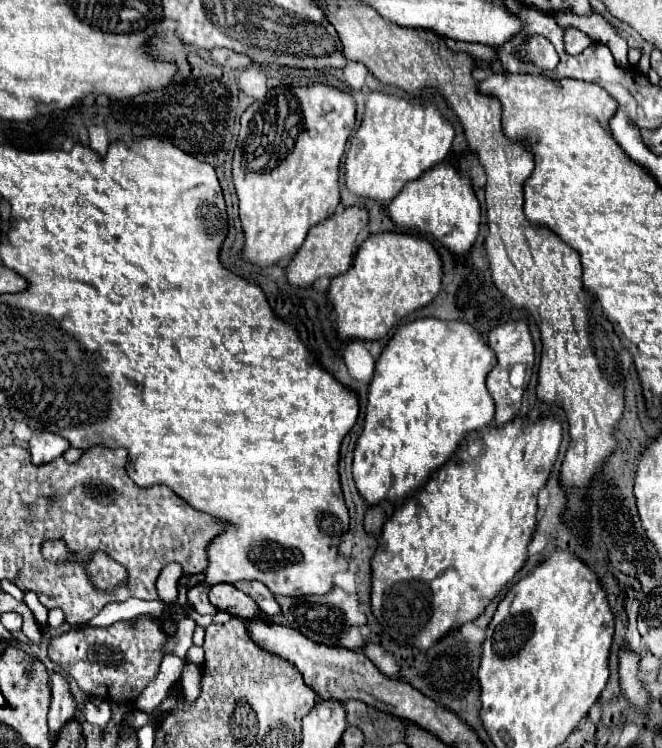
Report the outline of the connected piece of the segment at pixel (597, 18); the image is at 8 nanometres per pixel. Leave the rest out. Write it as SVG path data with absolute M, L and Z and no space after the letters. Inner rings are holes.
M592 8L590 16L580 16L571 11L561 11L555 16L556 22L562 28L569 27L569 25L590 34L596 42L602 42L610 48L610 52L614 54L614 60L618 62L618 66L622 68L628 68L628 58L626 58L626 52L628 52L628 46L626 46L626 40L616 32L616 28L600 14Z

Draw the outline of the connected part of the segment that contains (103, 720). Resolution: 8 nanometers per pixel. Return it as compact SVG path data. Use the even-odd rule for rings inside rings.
M92 698L92 700L88 700L82 712L84 712L86 720L88 720L90 724L98 726L102 732L106 730L108 722L110 722L110 718L112 718L112 708L110 708L110 704L108 704L106 700L102 700L102 698Z

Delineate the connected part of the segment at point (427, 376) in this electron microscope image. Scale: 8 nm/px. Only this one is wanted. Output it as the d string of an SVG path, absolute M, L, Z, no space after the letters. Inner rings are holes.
M422 318L422 320L414 320L414 322L406 322L402 324L394 336L388 340L386 348L382 350L378 362L376 362L376 370L374 370L374 378L370 382L370 392L368 392L368 406L366 406L366 422L364 422L364 432L358 438L356 450L354 450L354 482L360 490L360 494L364 496L364 500L368 504L378 504L380 500L388 498L388 500L404 500L408 496L412 496L428 478L434 470L438 470L442 464L446 464L446 460L450 460L450 456L458 450L460 442L466 438L466 434L470 430L478 430L484 428L492 422L494 418L494 400L486 390L486 376L488 372L496 366L496 354L494 350L490 350L488 342L466 322L444 322L438 318Z

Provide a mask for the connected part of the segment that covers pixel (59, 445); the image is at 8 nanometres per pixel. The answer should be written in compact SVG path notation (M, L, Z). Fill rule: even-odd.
M34 430L34 436L30 440L30 454L36 466L62 456L68 448L70 444L66 442L66 438L58 434L50 434L48 430Z

